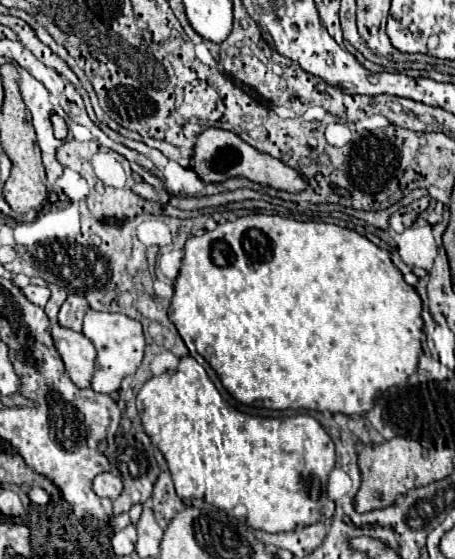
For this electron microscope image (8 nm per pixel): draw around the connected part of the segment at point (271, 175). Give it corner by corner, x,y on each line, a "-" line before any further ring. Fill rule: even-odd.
207,128
197,138
195,154
191,156
191,170
197,172
197,176
207,184
209,182
225,182
229,178
241,176
241,178
247,178
251,182
271,186
275,190
293,192
293,194
307,188
305,178
297,170
289,168
287,164
283,164
281,160
277,160
269,154
263,154
263,152
255,150
245,140
241,140
237,134
233,134
229,130
223,130
223,128

